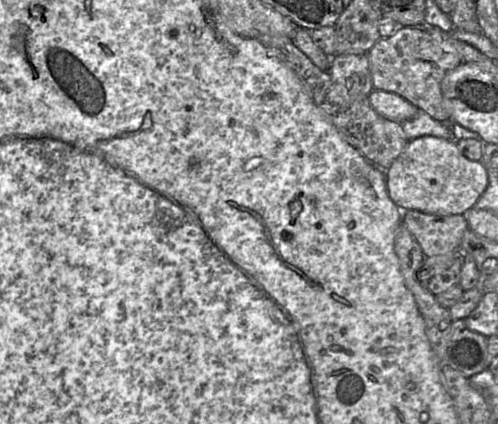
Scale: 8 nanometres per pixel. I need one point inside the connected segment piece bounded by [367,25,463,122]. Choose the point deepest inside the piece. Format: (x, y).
(411, 63)

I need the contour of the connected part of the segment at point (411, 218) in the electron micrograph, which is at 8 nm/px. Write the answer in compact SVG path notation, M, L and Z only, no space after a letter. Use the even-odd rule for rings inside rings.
M417 210L402 211L402 222L422 248L426 257L460 251L467 231L465 216L438 216Z

